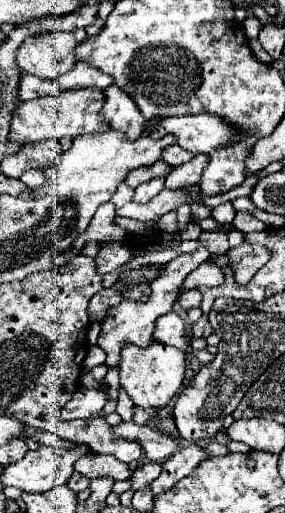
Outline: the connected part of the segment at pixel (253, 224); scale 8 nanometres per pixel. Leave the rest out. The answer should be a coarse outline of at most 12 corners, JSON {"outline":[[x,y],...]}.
{"outline":[[239,211],[233,219],[241,233],[263,231],[259,219],[247,211]]}

